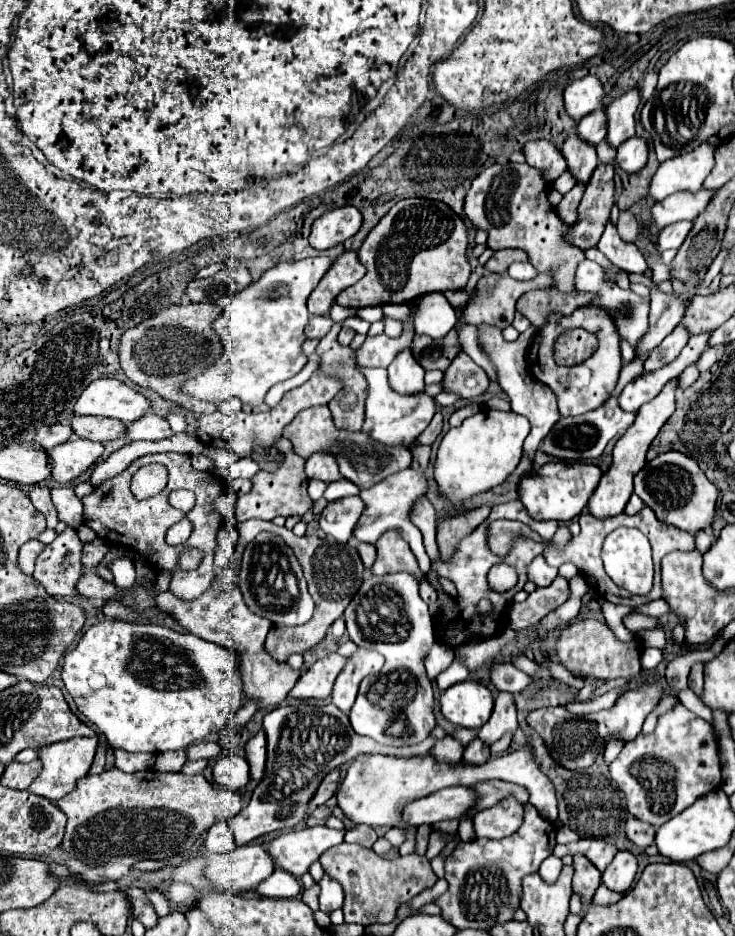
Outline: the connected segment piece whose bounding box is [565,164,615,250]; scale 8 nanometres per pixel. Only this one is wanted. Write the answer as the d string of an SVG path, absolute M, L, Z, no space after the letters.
M599 164L591 182L585 188L581 204L577 208L577 222L569 226L565 238L581 250L595 248L615 202L615 182L613 164Z

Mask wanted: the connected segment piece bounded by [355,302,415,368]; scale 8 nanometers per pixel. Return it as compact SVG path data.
M409 302L409 324L403 326L403 334L399 338L389 336L375 336L363 342L359 350L355 350L355 366L357 368L387 368L399 350L405 350L411 346L411 340L415 336L413 330L413 314L415 314L415 302Z

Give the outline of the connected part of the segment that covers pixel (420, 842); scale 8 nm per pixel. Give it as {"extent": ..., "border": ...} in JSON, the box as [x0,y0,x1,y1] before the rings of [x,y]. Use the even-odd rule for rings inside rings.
{"extent":[417,826,431,854],"border":[[[419,826],[417,828],[417,854],[425,854],[427,852],[427,844],[429,844],[429,834],[431,834],[431,826]]]}

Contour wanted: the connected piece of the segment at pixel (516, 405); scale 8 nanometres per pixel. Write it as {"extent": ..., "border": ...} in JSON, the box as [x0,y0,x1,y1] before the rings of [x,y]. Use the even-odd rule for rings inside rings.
{"extent":[479,324,559,456],"border":[[[479,324],[479,334],[481,334],[481,342],[483,342],[483,348],[487,350],[487,354],[491,354],[491,362],[495,364],[497,368],[497,374],[499,374],[499,386],[503,388],[503,392],[509,396],[509,402],[511,402],[511,410],[515,414],[523,414],[529,418],[531,422],[531,432],[523,444],[523,452],[525,456],[533,456],[539,442],[543,440],[543,436],[551,430],[551,426],[559,420],[559,412],[557,412],[557,400],[555,400],[555,394],[543,386],[541,382],[533,380],[531,378],[531,372],[529,372],[529,366],[527,366],[527,348],[531,344],[531,338],[535,334],[535,328],[531,326],[527,332],[523,332],[519,336],[517,342],[507,342],[503,340],[501,336],[501,330],[495,328],[495,326],[487,326],[487,324]]]}

